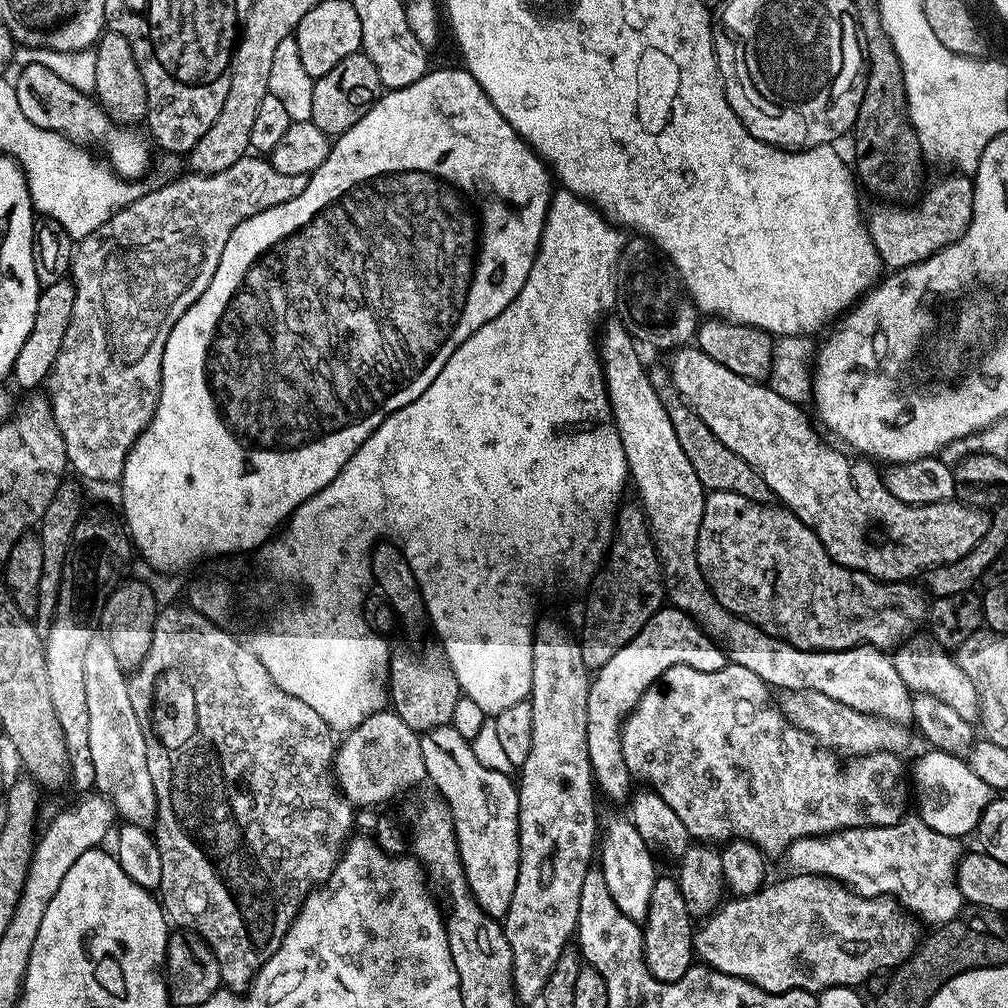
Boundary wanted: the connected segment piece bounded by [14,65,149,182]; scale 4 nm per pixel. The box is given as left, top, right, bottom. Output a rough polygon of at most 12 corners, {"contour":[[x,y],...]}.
{"contour":[[46,66],[14,80],[34,126],[101,148],[116,175],[147,174],[143,131]]}

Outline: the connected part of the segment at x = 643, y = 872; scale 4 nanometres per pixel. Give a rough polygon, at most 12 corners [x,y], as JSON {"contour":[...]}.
{"contour":[[627,815],[603,821],[598,867],[626,918],[642,922],[658,875]]}

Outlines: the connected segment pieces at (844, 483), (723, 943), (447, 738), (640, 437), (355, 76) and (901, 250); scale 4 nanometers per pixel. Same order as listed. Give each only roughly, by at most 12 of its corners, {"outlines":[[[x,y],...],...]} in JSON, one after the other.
{"outlines":[[[695,346],[672,384],[843,568],[961,560],[989,513],[898,502],[871,459]],[[788,874],[728,898],[695,955],[764,992],[911,958],[895,899]],[[451,724],[420,736],[472,896],[510,910],[518,788]],[[632,336],[604,389],[671,607],[773,689],[911,725],[887,651],[795,648],[735,616],[698,566],[706,489]],[[362,50],[315,77],[312,124],[342,135],[382,95]],[[942,177],[911,207],[880,202],[868,237],[885,269],[968,229],[973,177]]]}

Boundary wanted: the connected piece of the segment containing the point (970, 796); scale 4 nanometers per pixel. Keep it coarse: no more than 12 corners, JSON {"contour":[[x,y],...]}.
{"contour":[[963,757],[917,760],[918,818],[938,834],[975,831],[994,790]]}

